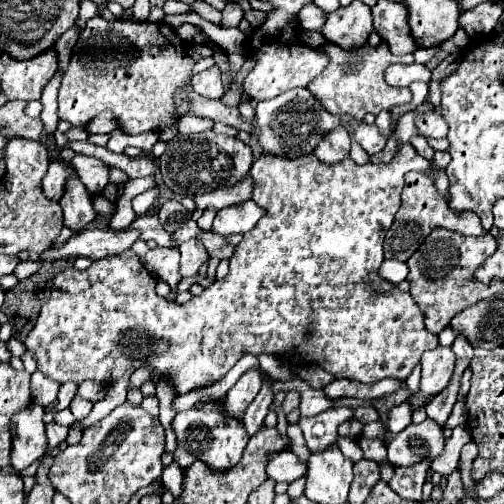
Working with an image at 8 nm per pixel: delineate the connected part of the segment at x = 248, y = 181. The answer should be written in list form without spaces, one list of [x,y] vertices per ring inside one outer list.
[[[246,174],[234,186],[224,186],[224,188],[220,188],[216,192],[196,196],[194,200],[196,200],[200,210],[206,210],[206,208],[222,210],[226,206],[234,206],[234,204],[242,204],[242,202],[250,200],[252,198],[252,190],[254,190],[254,180],[252,180],[250,174]]]

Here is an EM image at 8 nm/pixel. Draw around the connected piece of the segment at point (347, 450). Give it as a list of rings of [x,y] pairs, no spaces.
[[[338,437],[336,444],[338,444],[341,452],[354,463],[363,459],[363,452],[358,442],[348,437]]]

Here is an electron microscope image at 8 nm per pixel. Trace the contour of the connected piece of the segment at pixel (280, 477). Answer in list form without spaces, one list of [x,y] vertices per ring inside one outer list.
[[[284,450],[270,458],[266,472],[268,472],[268,478],[272,478],[274,482],[292,484],[294,480],[306,476],[306,462],[302,462],[290,450]]]

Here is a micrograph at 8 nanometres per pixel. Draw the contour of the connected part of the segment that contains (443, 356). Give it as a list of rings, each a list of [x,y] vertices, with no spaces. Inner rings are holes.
[[[438,346],[436,350],[428,350],[422,356],[422,378],[418,394],[408,398],[408,404],[412,410],[418,410],[426,406],[430,396],[436,396],[444,386],[448,384],[448,378],[452,376],[456,356],[452,354],[452,348]]]

